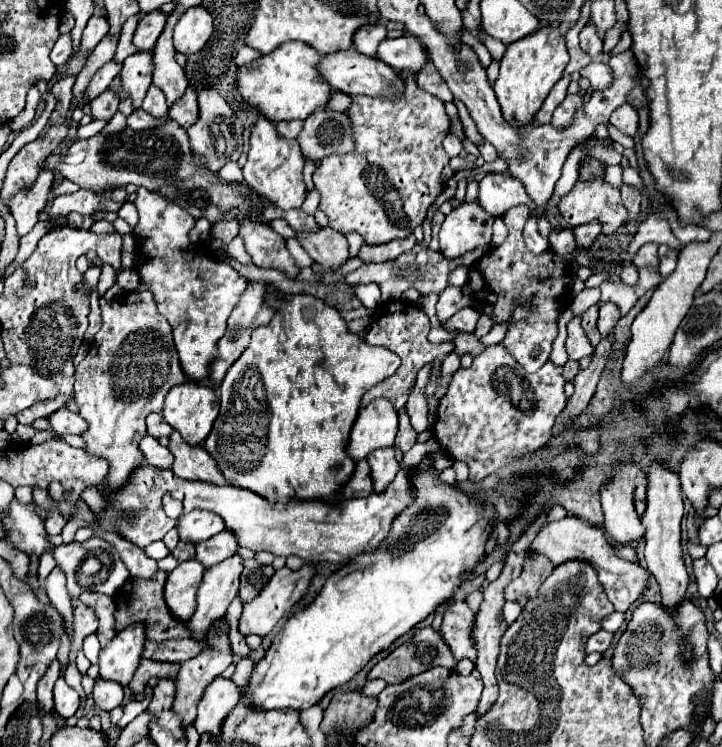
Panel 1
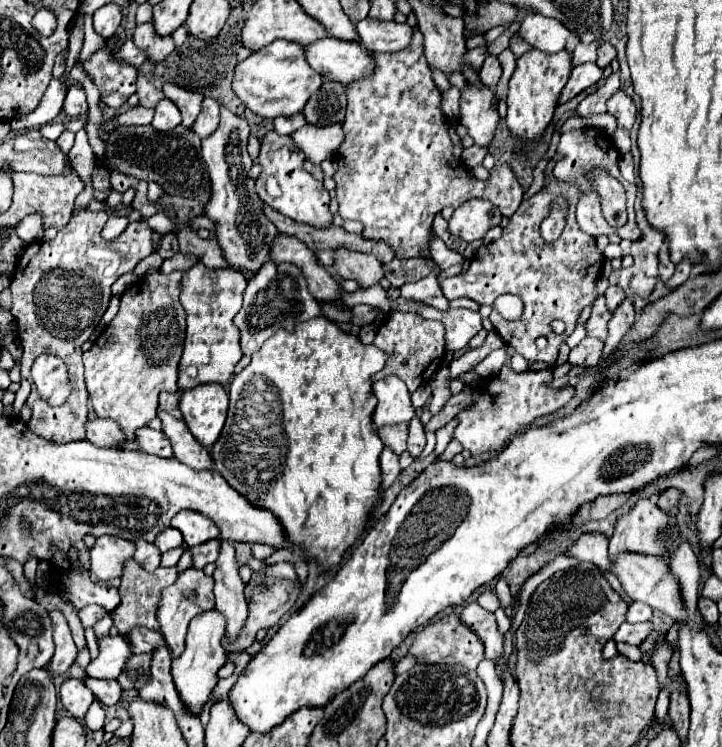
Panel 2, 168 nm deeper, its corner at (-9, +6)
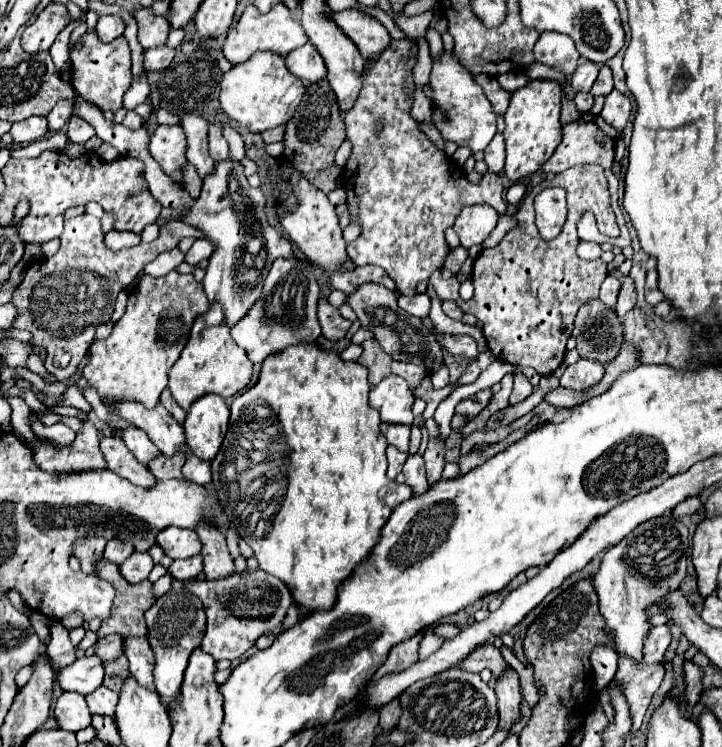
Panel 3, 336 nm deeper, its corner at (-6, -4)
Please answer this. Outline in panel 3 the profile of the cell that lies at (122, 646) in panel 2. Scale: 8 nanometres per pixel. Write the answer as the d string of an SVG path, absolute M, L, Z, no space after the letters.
M88 656L74 660L74 664L62 668L58 672L58 684L64 692L78 692L82 696L88 696L98 686L102 686L102 660L98 656Z

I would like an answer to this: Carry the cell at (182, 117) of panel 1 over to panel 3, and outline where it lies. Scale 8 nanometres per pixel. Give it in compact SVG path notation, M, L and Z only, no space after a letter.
M216 124L210 126L210 156L214 162L222 162L226 158L232 158L230 150L228 150L228 142L222 136L222 128Z

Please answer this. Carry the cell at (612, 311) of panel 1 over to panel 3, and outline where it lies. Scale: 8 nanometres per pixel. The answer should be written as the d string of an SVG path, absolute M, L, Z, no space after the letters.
M608 274L606 280L602 282L602 288L600 288L600 300L606 306L614 306L616 298L618 298L618 292L620 292L620 280L614 274Z

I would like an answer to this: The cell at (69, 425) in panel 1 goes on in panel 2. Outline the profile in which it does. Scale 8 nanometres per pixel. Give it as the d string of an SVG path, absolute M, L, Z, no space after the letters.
M89 418L89 422L85 422L85 436L93 444L107 448L119 446L125 440L119 426L107 418Z

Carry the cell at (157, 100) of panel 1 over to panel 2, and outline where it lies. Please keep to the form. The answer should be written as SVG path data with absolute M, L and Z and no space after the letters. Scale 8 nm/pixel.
M163 98L155 106L155 118L153 118L151 124L159 132L169 132L169 130L173 130L173 126L181 124L181 112L177 110L177 106L173 106L173 102Z

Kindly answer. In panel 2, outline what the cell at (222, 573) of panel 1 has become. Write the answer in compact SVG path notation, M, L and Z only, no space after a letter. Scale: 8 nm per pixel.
M211 608L205 614L199 614L189 624L187 646L185 646L183 654L173 658L173 672L171 672L173 682L175 682L177 690L179 690L181 700L185 702L185 706L189 710L193 710L195 714L199 714L201 706L209 700L209 694L211 694L211 690L213 690L213 686L217 682L217 670L227 660L227 652L225 652L225 648L221 644L221 638L225 636L225 626L227 626L227 618L217 608Z

